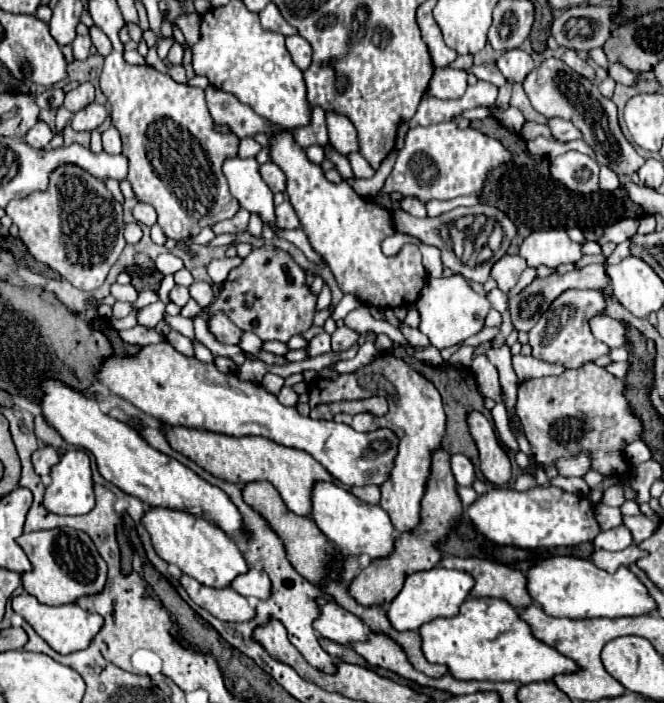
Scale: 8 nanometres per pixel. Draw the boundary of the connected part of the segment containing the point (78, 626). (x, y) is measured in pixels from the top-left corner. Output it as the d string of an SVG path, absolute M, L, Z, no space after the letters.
M21 593L21 595L13 597L13 611L19 613L61 655L87 649L91 645L91 641L95 639L95 635L103 627L103 617L97 615L97 613L89 613L89 611L81 609L79 605L75 605L75 603L59 605L59 607L49 607L49 605L39 603L29 593Z

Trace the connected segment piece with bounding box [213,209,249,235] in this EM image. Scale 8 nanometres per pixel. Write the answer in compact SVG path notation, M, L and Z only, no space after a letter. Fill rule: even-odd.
M239 209L233 219L215 223L213 231L215 231L215 235L221 235L221 233L243 233L247 229L247 223L249 223L249 213L245 209Z

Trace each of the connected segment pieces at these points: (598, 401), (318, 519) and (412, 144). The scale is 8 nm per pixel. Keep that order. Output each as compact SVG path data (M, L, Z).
M587 363L583 369L563 371L555 377L523 381L515 411L541 467L553 467L561 457L587 453L591 455L593 471L607 477L623 477L629 473L625 447L641 439L643 433L641 419L633 415L625 399L625 381L595 363Z
M315 483L313 489L313 521L317 527L325 533L325 537L331 541L331 545L339 547L343 555L361 555L367 553L371 559L389 557L393 553L393 525L389 515L379 507L365 503L351 495L347 489L337 487L333 483Z
M455 121L415 127L407 133L405 145L399 151L397 163L385 181L383 193L399 191L405 197L417 197L427 203L431 199L449 201L459 195L479 193L487 183L487 175L511 159L509 149L479 129L459 129Z

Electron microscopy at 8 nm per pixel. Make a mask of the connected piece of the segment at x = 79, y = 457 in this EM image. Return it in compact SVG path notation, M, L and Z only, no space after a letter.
M67 451L51 469L51 485L45 491L45 509L55 515L85 515L95 507L89 455Z

